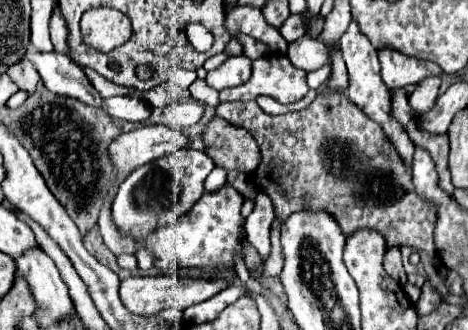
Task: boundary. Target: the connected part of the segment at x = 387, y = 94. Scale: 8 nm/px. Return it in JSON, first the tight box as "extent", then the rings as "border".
{"extent":[340,20,414,164],"border":[[[356,20],[350,22],[348,30],[344,32],[344,36],[340,38],[340,46],[342,46],[342,54],[344,54],[344,62],[348,68],[348,98],[366,114],[370,116],[374,122],[378,122],[386,136],[392,140],[392,144],[396,146],[398,154],[402,156],[404,164],[412,164],[412,154],[414,154],[414,144],[408,138],[408,134],[404,132],[402,124],[392,116],[392,90],[382,82],[380,78],[380,64],[378,64],[378,52],[374,52],[374,48],[370,48],[370,40],[366,40],[366,36],[362,36]]]}

